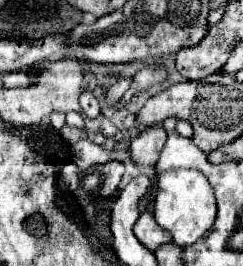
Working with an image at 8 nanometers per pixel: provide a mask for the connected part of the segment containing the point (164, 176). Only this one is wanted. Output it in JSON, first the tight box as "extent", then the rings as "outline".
{"extent":[153,169,217,247],"outline":[[[173,169],[157,173],[155,181],[155,201],[153,201],[153,217],[157,225],[173,235],[173,243],[179,247],[187,247],[203,237],[217,215],[217,203],[213,195],[213,187],[207,177],[195,169]]]}

